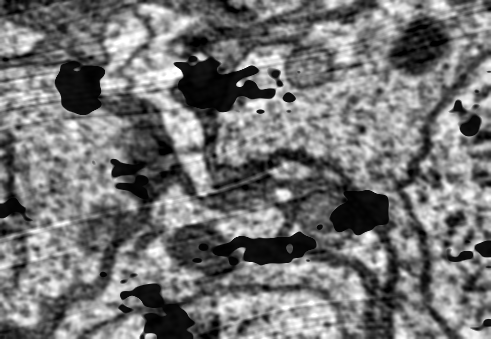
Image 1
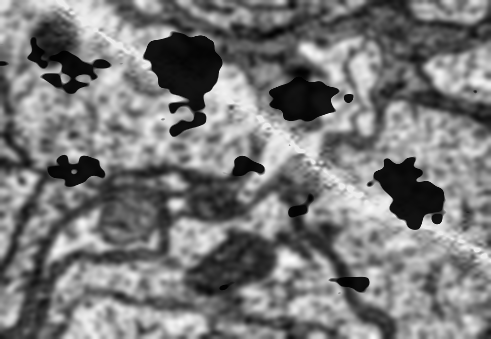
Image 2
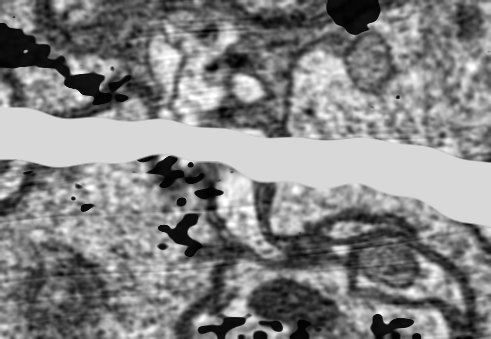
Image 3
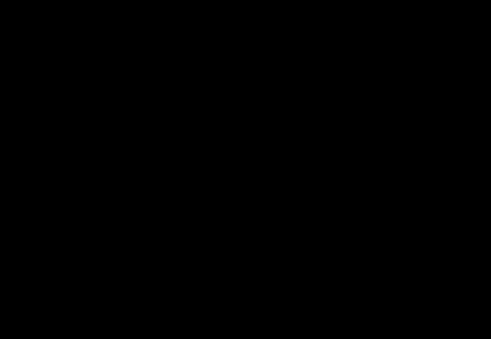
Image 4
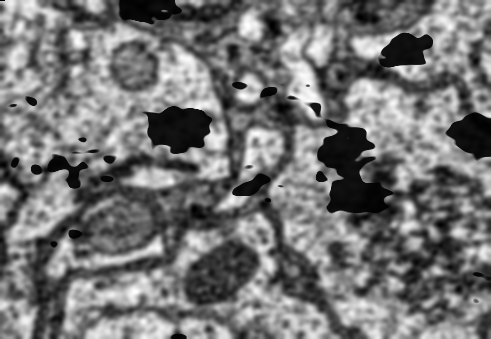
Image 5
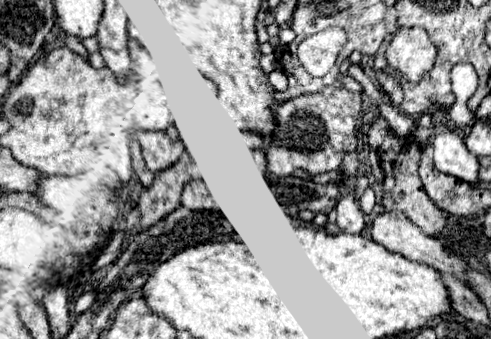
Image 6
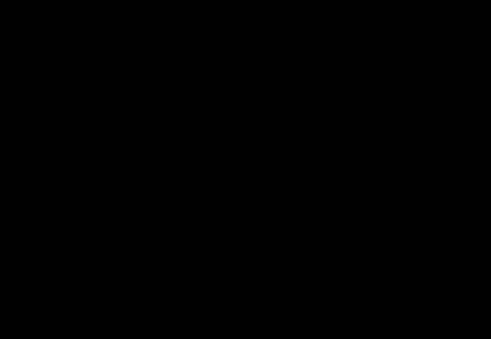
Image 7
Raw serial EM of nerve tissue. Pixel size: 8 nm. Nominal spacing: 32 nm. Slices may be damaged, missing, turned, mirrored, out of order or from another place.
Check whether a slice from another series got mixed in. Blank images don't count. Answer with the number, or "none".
6

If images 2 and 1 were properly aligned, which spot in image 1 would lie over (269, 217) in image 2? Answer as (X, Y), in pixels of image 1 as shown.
(173, 211)

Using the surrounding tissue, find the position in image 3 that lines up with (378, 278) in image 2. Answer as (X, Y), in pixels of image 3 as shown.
(147, 336)

